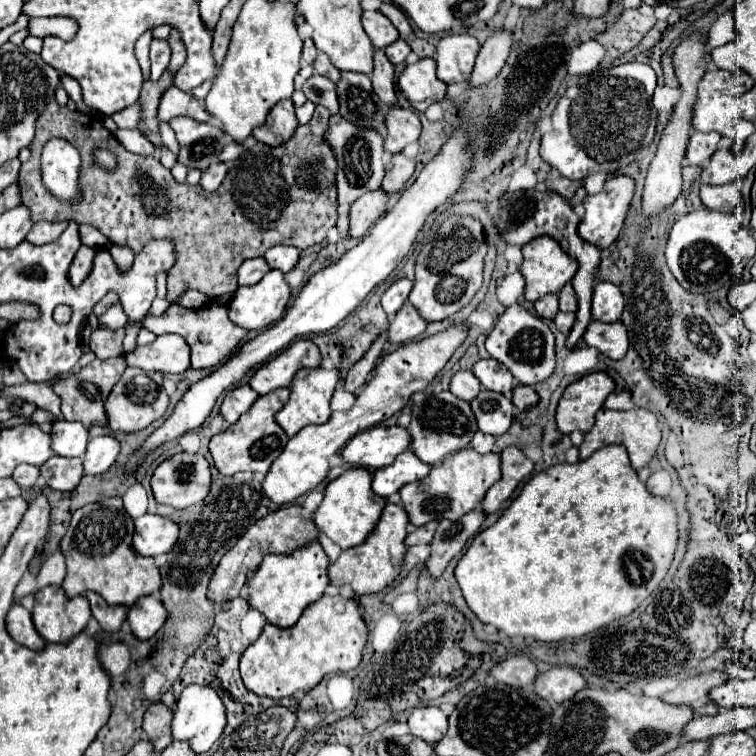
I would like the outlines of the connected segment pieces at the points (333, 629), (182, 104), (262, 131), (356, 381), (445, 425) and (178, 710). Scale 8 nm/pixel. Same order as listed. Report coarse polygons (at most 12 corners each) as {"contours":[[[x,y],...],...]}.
{"contours":[[[323,595],[293,627],[267,623],[241,657],[255,695],[291,697],[355,669],[367,625]],[[177,87],[163,93],[157,113],[161,121],[179,115],[211,121],[201,101]],[[279,101],[265,125],[253,131],[259,143],[279,147],[297,129],[293,101]],[[385,335],[349,369],[345,391],[357,393],[381,357]],[[451,391],[413,405],[411,449],[439,463],[469,447],[477,421]],[[189,685],[173,707],[173,739],[205,753],[221,737],[215,689]]]}

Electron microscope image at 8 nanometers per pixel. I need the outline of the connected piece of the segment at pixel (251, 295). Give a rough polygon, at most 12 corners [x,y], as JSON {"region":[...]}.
{"region":[[283,271],[239,287],[229,319],[247,331],[277,323],[291,299]]}

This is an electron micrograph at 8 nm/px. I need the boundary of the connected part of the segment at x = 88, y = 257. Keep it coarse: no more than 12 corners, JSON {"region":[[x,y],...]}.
{"region":[[81,247],[69,269],[71,281],[85,281],[95,251]]}

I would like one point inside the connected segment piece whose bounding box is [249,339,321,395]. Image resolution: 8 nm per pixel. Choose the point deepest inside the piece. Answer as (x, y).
(277, 372)

